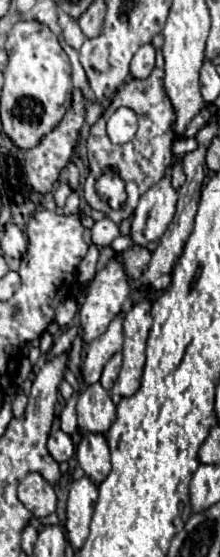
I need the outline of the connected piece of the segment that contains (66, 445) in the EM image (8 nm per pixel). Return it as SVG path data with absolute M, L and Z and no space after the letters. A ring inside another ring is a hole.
M58 429L58 431L50 433L50 437L48 437L48 451L50 451L50 455L58 463L64 463L64 461L72 459L72 455L74 455L74 443L72 443L68 433Z

